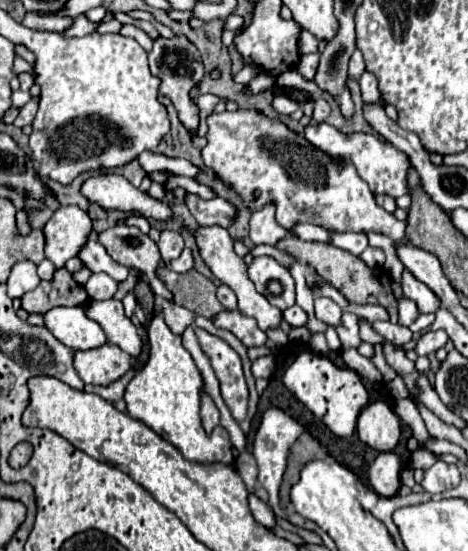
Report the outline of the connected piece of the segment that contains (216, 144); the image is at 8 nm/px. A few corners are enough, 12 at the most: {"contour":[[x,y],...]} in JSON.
{"contour":[[256,108],[210,114],[204,166],[252,212],[376,232],[406,224],[348,160]]}

